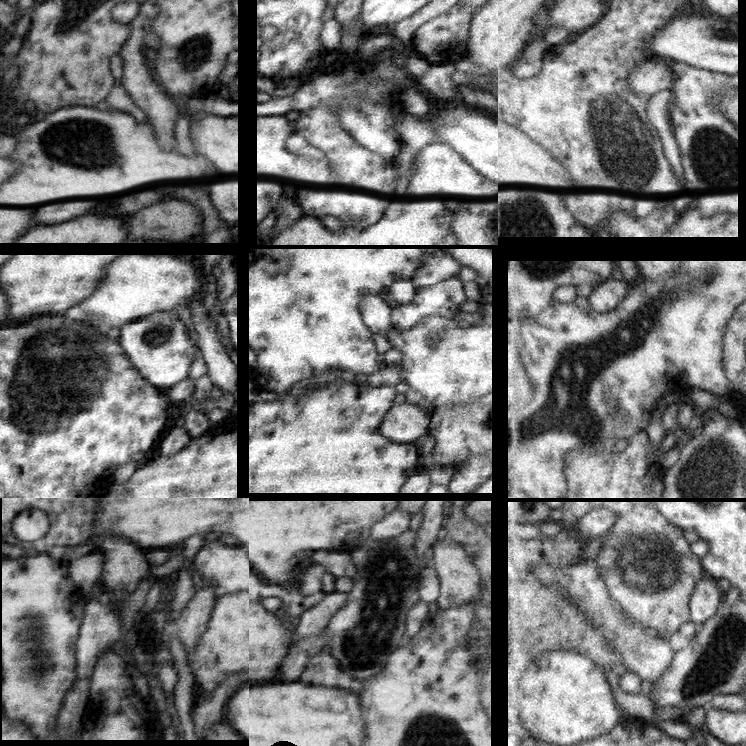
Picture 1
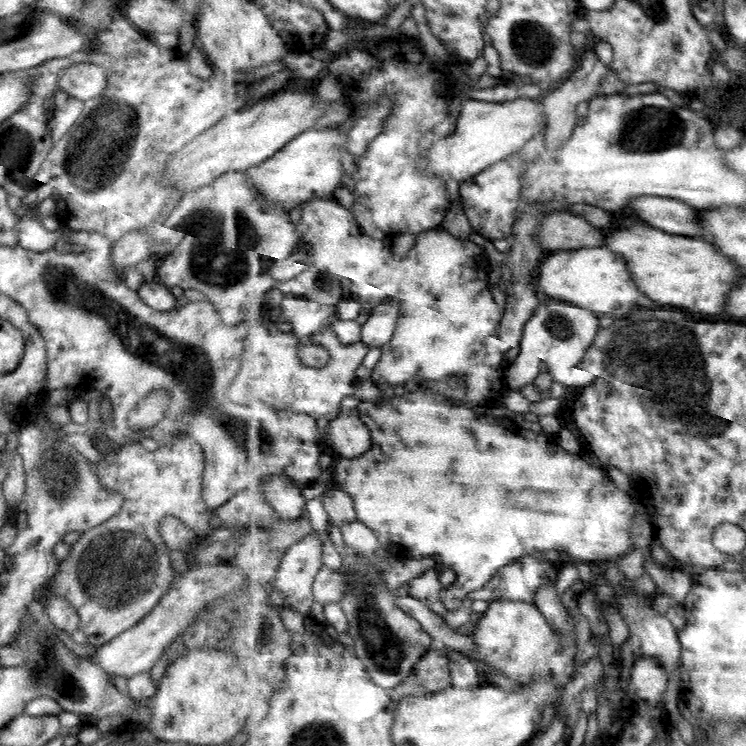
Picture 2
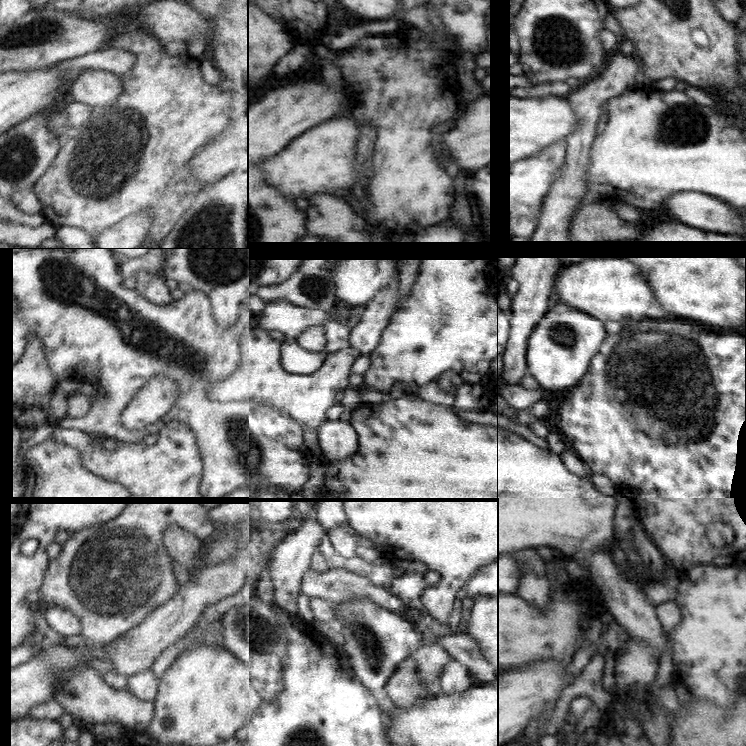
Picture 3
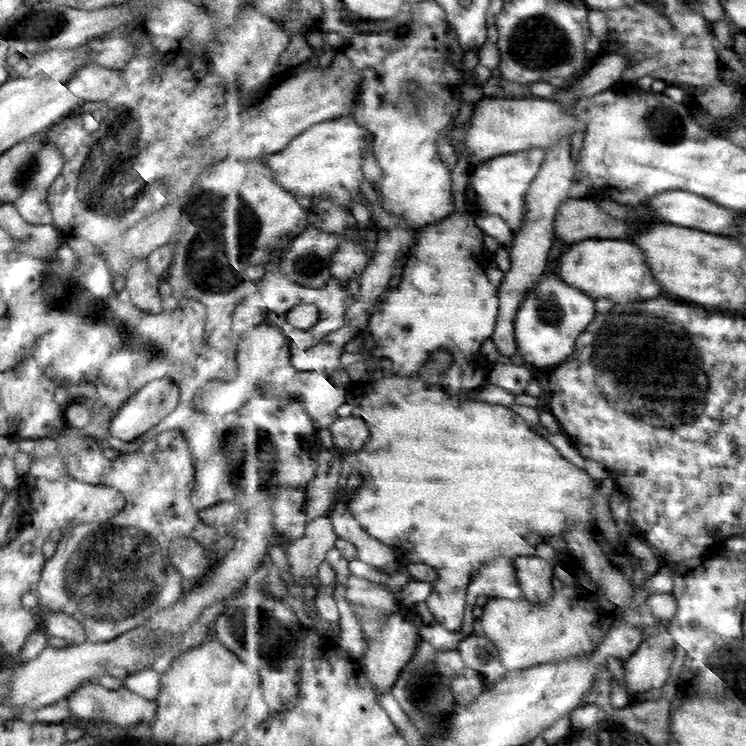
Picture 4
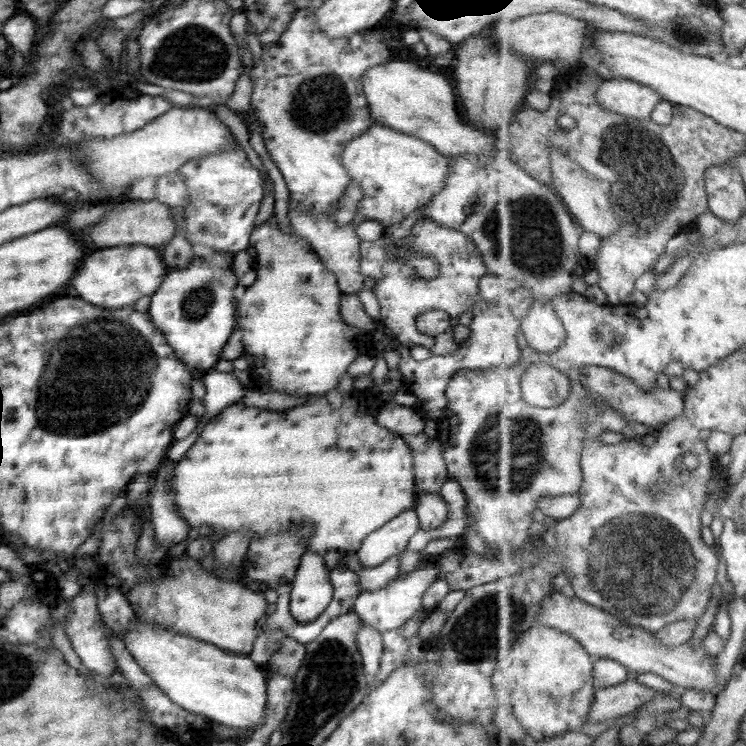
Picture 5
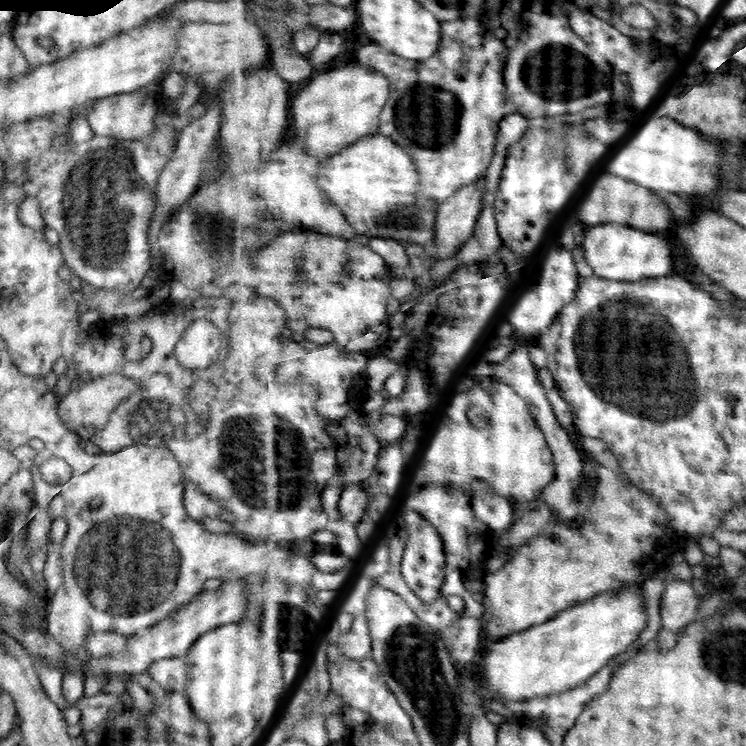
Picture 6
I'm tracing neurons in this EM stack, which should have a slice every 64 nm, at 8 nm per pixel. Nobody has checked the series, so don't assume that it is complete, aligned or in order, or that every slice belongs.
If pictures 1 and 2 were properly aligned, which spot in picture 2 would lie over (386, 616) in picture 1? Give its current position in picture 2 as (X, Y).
(363, 621)

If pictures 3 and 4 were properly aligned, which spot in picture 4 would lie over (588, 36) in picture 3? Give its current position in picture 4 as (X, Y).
(566, 35)

